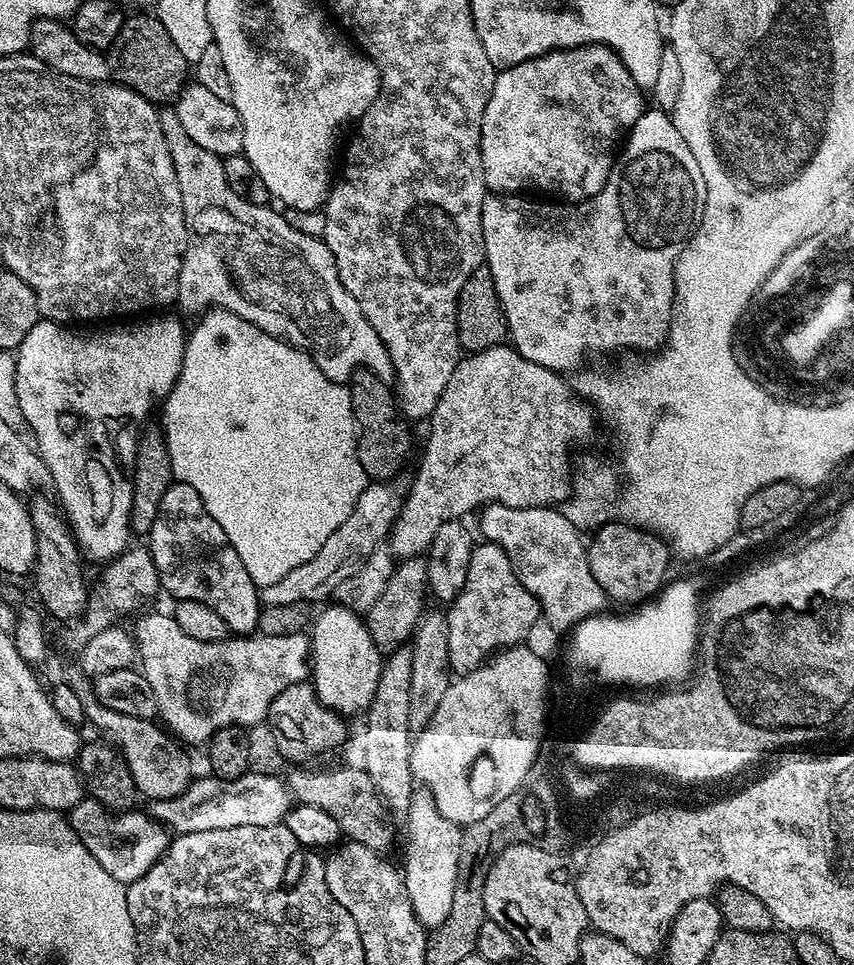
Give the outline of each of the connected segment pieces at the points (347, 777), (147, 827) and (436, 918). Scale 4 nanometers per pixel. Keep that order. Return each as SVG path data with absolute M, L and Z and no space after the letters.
M355 766L356 768L324 768L321 772L311 772L308 768L292 768L286 775L286 783L292 792L292 799L297 805L309 804L317 807L319 810L324 810L338 822L341 833L351 843L361 844L367 848L373 848L375 852L384 854L387 853L387 848L391 846L392 839L396 836L396 828L394 817L388 811L388 807L384 805L384 800L378 793L374 782L370 782L370 774L366 774L363 767Z
M85 795L83 800L67 809L66 819L69 826L78 834L82 846L98 858L102 870L110 874L118 883L125 886L132 884L158 862L158 858L170 843L169 829L160 821L154 819L147 811L127 810L114 812L111 808L102 806L94 797Z
M420 790L413 795L406 813L408 820L408 850L404 854L402 875L404 885L410 894L410 906L414 906L414 914L418 922L428 930L442 926L446 922L446 914L450 914L450 906L454 903L454 878L458 878L458 854L462 850L462 828L446 814L438 810L427 791Z

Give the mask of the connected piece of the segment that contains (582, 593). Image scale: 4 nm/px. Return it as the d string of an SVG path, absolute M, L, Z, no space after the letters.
M486 504L479 509L480 532L485 541L498 544L510 558L514 570L518 574L518 582L534 594L534 598L540 604L543 623L548 623L556 632L567 633L575 628L580 620L596 613L603 613L609 607L608 595L594 582L594 574L590 574L590 562L585 537L580 537L581 529L571 524L567 515L555 507L546 508L511 508L501 504Z

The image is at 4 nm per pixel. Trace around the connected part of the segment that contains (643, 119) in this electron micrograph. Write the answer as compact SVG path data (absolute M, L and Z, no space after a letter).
M645 110L641 114L619 149L616 162L606 178L606 186L602 186L602 190L598 190L598 194L594 194L590 199L556 202L560 204L535 204L526 197L524 194L485 195L480 215L482 260L486 265L487 275L492 277L496 301L504 312L506 336L511 347L515 348L518 354L522 354L522 358L530 358L530 362L538 362L538 366L546 366L561 374L579 369L587 352L620 352L623 348L633 348L636 351L633 353L636 354L655 353L668 339L670 331L674 302L674 270L678 267L678 257L687 249L688 239L700 225L706 202L706 182L702 178L702 170L698 167L698 158L694 158L694 154L690 154L690 146L682 142L682 134L678 134L671 115L659 110Z

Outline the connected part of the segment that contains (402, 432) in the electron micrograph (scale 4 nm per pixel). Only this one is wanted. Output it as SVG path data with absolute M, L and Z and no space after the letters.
M357 370L350 377L352 413L357 426L356 453L358 462L362 462L362 470L372 482L388 482L399 477L396 475L407 462L408 451L412 448L412 436L407 428L409 425L402 419L397 397L393 389L384 384L387 383L381 377L367 370Z

